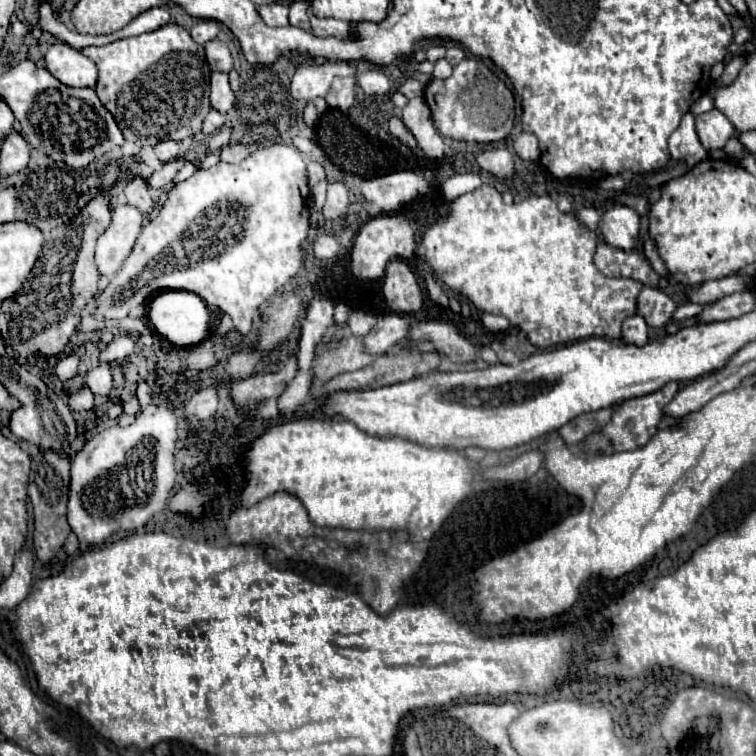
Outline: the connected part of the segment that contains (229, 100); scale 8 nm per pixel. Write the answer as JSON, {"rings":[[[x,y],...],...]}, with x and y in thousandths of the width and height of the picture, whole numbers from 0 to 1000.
{"rings":[[[280,95],[278,103],[278,138],[288,148],[299,151],[310,140],[310,122],[302,111],[302,98],[296,95]]]}

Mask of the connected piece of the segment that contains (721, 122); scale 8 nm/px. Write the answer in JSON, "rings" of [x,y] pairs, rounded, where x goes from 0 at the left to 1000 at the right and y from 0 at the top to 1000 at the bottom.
{"rings":[[[937,146],[921,153],[921,175],[934,198],[955,196],[971,177],[971,167],[952,146]]]}

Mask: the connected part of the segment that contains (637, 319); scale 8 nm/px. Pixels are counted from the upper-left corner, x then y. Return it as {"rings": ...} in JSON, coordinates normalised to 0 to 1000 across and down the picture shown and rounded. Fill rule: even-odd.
{"rings":[[[839,415],[828,421],[828,426],[823,429],[823,450],[841,458],[852,458],[857,452],[857,429],[849,418]]]}

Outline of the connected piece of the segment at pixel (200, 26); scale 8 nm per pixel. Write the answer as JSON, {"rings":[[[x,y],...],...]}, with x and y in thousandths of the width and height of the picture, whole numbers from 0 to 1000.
{"rings":[[[265,26],[254,40],[251,48],[257,50],[257,56],[262,58],[272,58],[278,53],[283,53],[288,48],[288,32],[283,26]]]}

